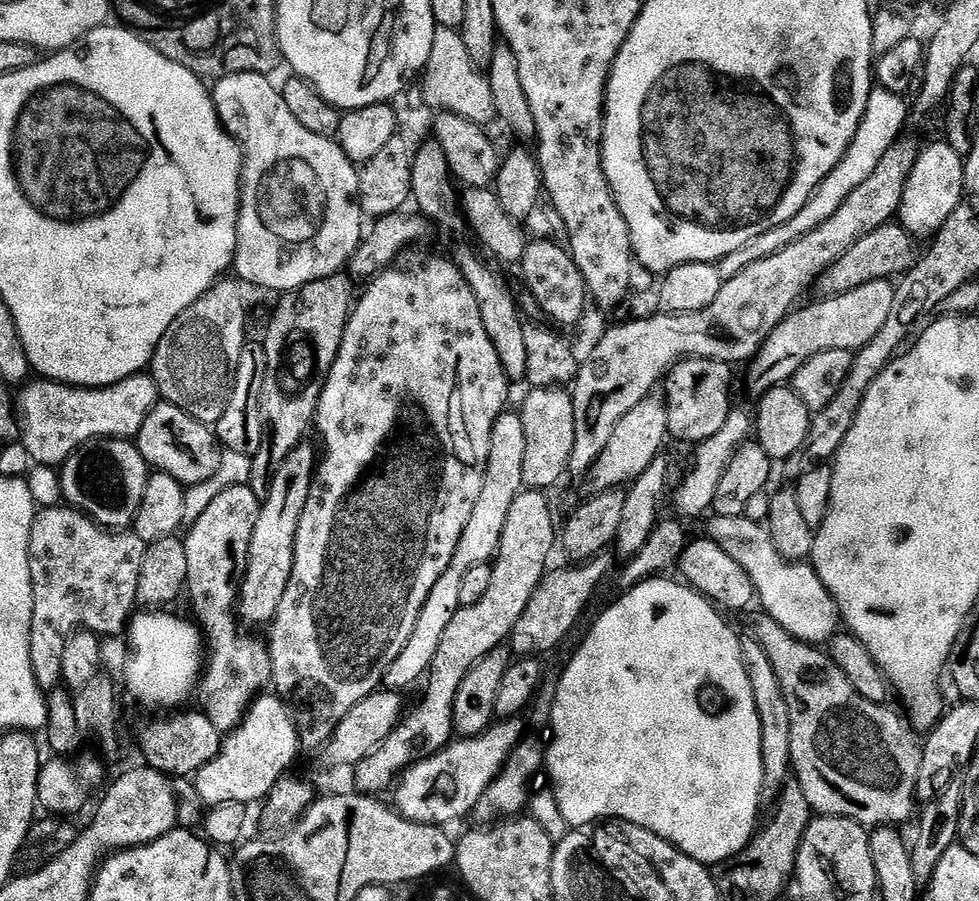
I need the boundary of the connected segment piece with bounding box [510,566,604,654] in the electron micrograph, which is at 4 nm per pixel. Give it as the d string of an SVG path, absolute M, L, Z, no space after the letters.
M572 566L576 568L560 568L549 571L544 577L544 581L538 586L538 590L534 590L534 598L530 598L530 606L526 606L526 610L522 614L522 618L518 618L518 622L514 626L510 637L510 644L516 648L521 648L524 654L538 654L534 652L552 652L572 631L576 628L576 623L580 620L580 615L588 608L588 603L592 600L592 595L596 592L596 587L600 584L604 572L600 568L592 568L596 566Z

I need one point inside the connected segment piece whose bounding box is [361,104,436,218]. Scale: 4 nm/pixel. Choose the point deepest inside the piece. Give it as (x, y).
(387, 181)

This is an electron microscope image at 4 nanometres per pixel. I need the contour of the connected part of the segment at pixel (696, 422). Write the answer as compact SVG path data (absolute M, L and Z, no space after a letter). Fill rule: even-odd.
M700 357L685 358L668 372L662 384L667 397L668 413L677 425L680 423L680 436L689 440L689 445L695 446L706 438L714 438L714 434L726 426L726 418L734 407L732 372L733 369L721 360L708 361ZM699 367L708 368L708 380L700 373Z

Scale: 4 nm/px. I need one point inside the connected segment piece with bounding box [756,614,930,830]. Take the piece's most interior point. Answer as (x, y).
(856, 759)

